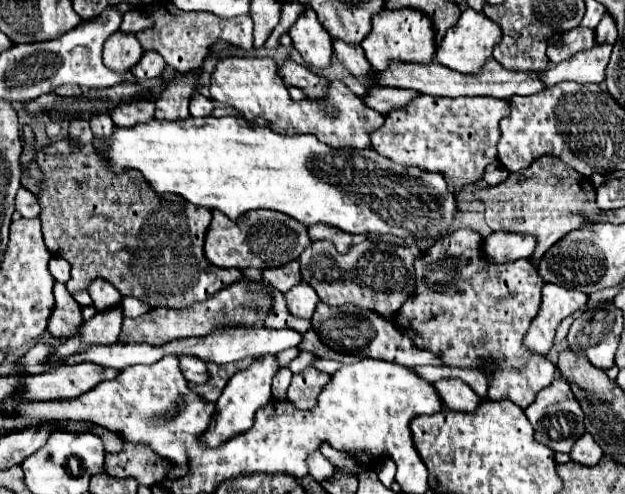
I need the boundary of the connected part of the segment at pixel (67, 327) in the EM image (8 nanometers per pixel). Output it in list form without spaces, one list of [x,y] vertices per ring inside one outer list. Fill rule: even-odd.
[[[61,282],[53,284],[53,294],[55,294],[55,308],[53,314],[49,316],[47,330],[53,338],[67,338],[83,322],[81,308],[77,306],[73,296],[69,294],[69,290],[65,290],[65,284]]]

